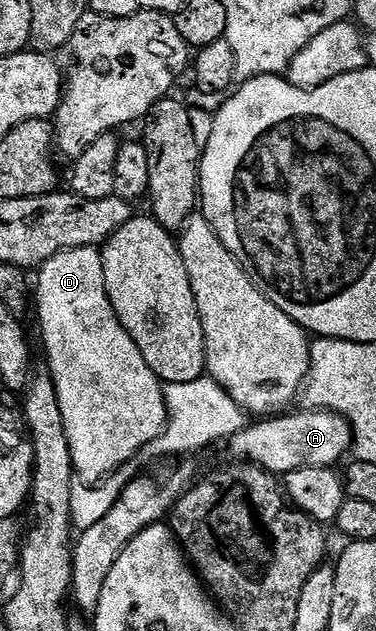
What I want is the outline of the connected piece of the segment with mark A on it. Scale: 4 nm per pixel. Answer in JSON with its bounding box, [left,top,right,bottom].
[230,409,353,477]

